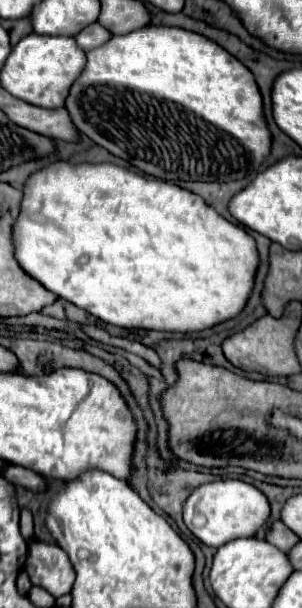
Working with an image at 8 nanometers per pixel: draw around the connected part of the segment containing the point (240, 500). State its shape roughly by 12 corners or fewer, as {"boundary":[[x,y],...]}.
{"boundary":[[250,483],[200,485],[186,527],[206,545],[254,537],[270,517]]}

